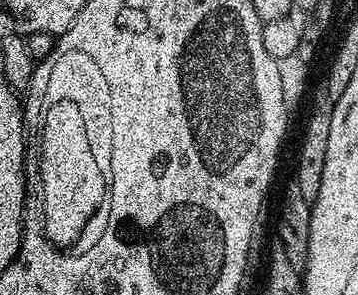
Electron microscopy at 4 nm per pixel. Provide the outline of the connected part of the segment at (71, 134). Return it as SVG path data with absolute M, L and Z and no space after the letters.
M62 103L46 110L43 117L43 138L39 141L39 185L43 188L43 225L42 232L53 244L60 247L71 247L83 233L83 228L91 221L91 216L104 204L103 182L99 181L99 172L91 161L91 148L86 142L83 132L83 122L79 121L78 109L64 107Z

